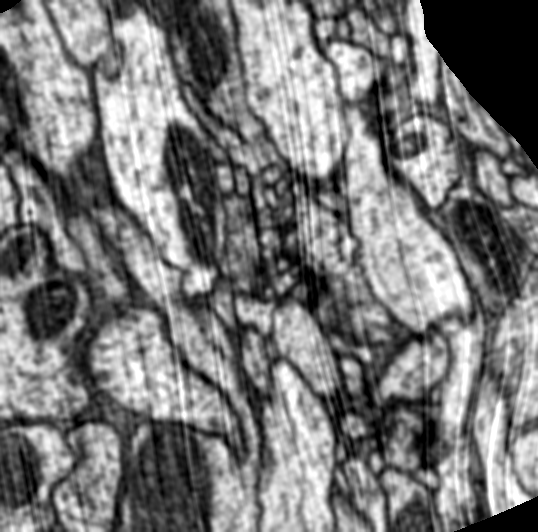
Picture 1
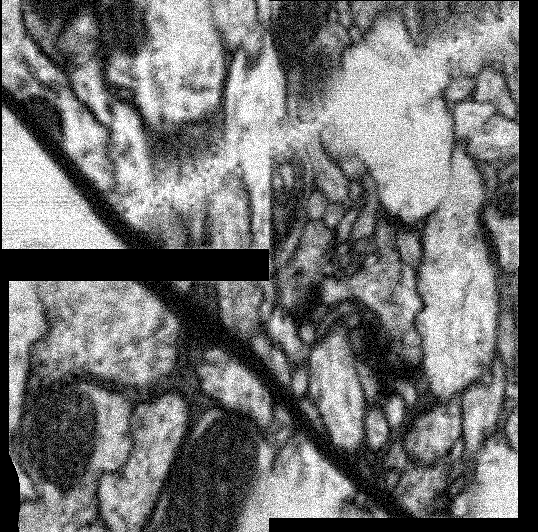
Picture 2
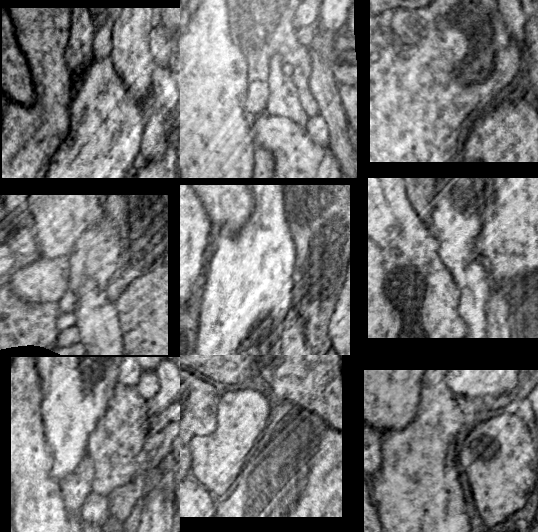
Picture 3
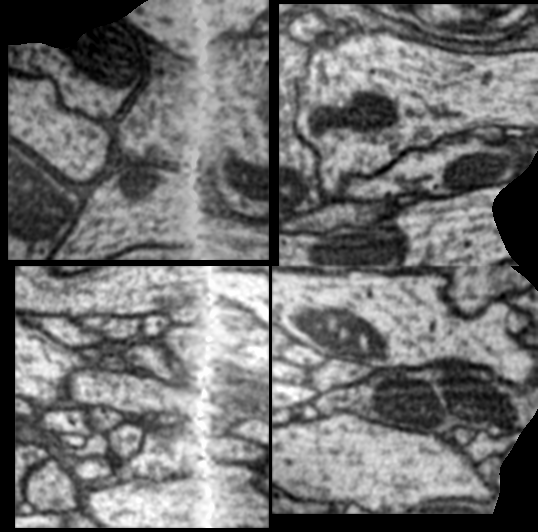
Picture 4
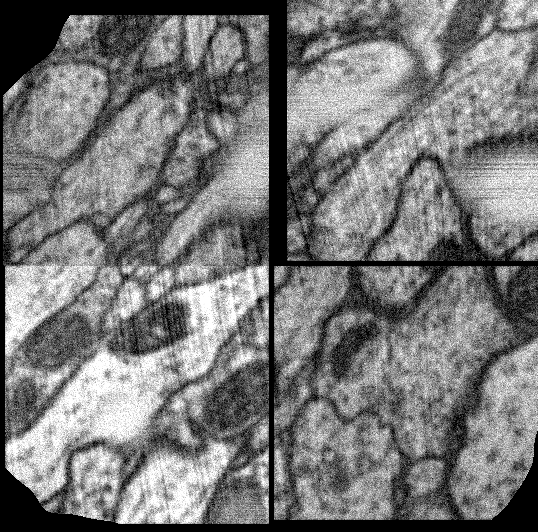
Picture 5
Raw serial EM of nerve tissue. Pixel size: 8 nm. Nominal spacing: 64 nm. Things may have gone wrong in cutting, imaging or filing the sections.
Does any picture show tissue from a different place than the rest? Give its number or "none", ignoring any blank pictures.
none

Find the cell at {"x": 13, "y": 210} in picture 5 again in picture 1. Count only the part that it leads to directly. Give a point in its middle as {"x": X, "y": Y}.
{"x": 361, "y": 74}

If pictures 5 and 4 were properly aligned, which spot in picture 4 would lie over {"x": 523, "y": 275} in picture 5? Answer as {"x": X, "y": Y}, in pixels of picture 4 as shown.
{"x": 109, "y": 76}

